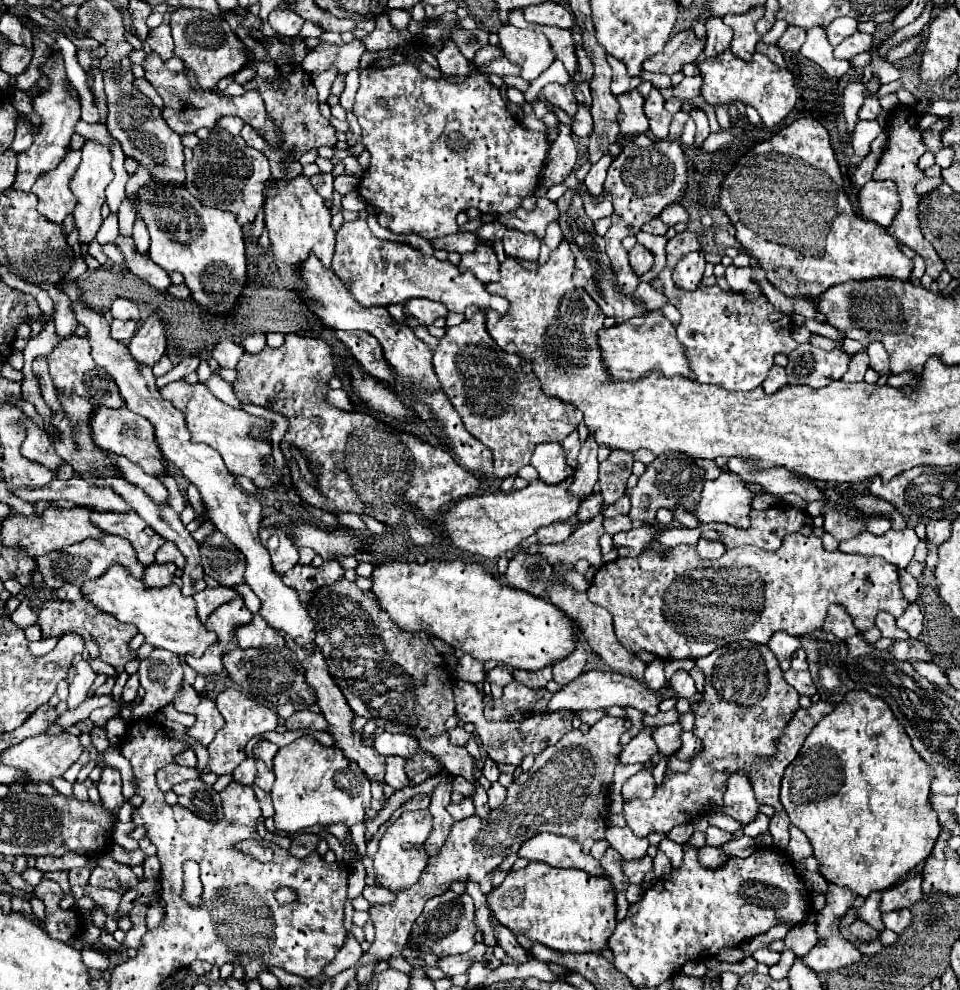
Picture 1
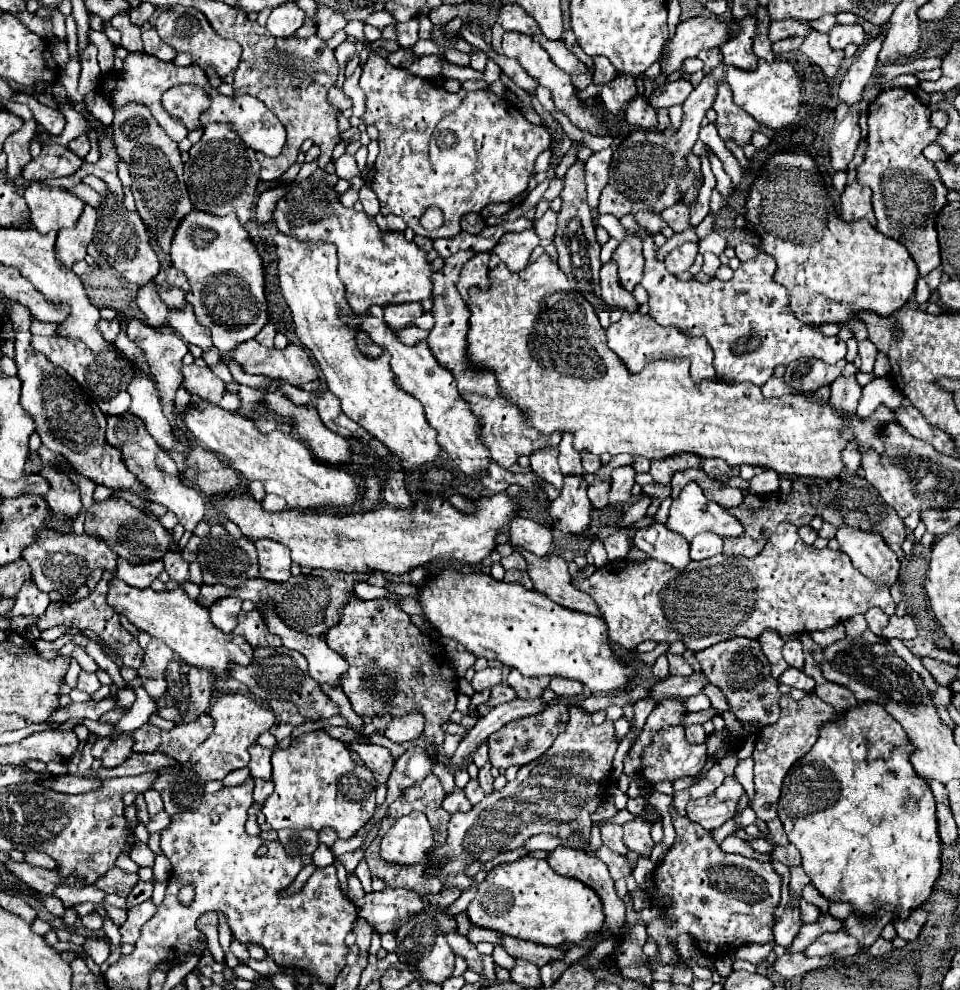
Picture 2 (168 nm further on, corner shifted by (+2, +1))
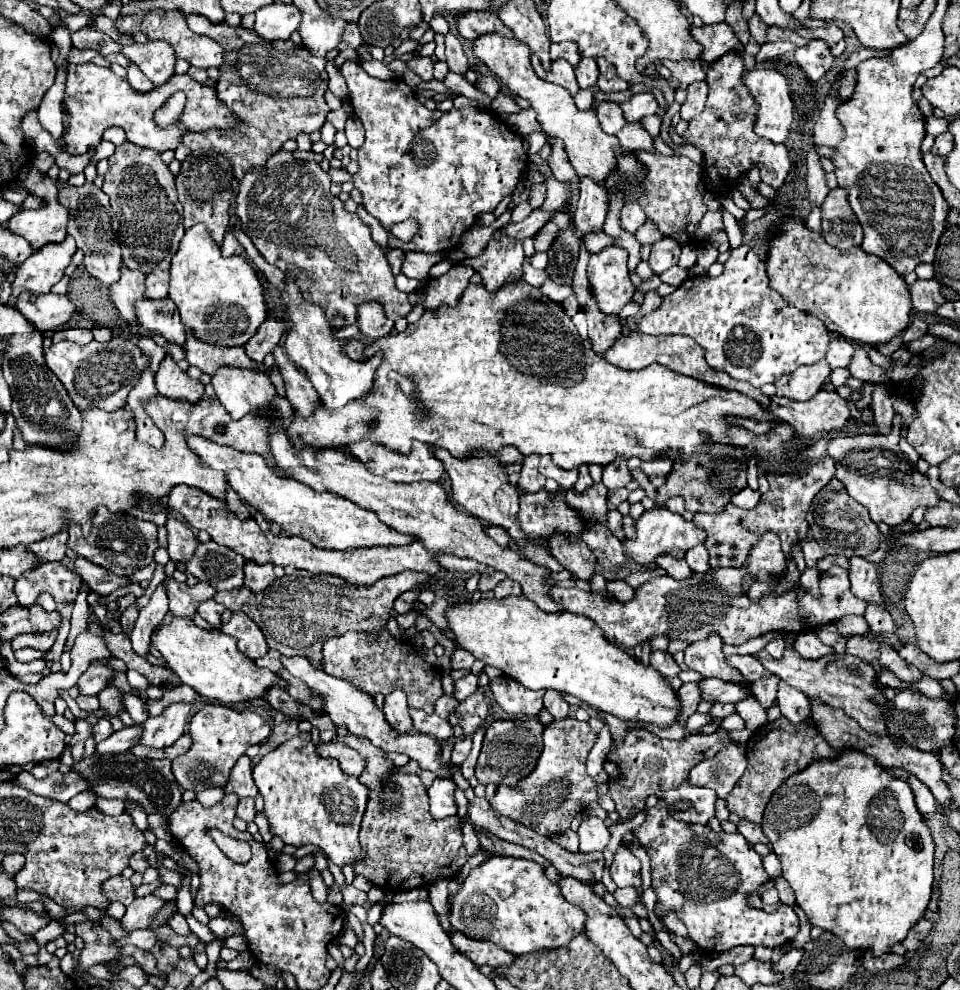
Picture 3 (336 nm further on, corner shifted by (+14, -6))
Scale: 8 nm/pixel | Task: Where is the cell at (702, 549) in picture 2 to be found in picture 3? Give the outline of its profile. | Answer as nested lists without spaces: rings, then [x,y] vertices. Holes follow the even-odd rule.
[[[699,544],[699,546],[695,546],[695,548],[691,548],[687,554],[685,554],[685,560],[687,560],[687,564],[691,566],[691,570],[693,572],[709,572],[709,554],[707,554],[707,548],[703,546],[703,544]]]

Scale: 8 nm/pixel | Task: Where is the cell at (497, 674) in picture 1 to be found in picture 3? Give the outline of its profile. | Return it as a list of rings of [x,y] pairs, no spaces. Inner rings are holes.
[[[467,674],[465,678],[459,678],[459,680],[455,680],[455,698],[461,702],[461,700],[465,700],[465,696],[469,696],[469,694],[473,694],[475,690],[477,690],[477,676],[475,674]]]

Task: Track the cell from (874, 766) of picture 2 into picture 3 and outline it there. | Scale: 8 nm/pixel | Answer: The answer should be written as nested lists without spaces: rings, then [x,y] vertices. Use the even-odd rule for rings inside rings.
[[[845,750],[835,760],[817,760],[803,772],[793,774],[789,780],[783,782],[781,788],[777,788],[773,792],[773,796],[765,808],[761,826],[763,826],[763,832],[769,840],[775,856],[779,858],[779,862],[783,866],[783,878],[791,884],[797,904],[805,912],[809,924],[819,926],[819,928],[829,930],[831,934],[839,936],[849,950],[859,950],[859,952],[871,950],[873,956],[889,954],[891,946],[903,942],[907,932],[923,918],[923,914],[929,906],[929,900],[931,900],[931,890],[933,890],[933,838],[931,838],[931,832],[929,832],[923,816],[917,812],[915,798],[913,798],[909,784],[891,776],[885,768],[881,768],[873,760],[869,760],[869,756],[865,756],[857,750]],[[881,792],[883,792],[883,804],[871,804],[871,800],[875,796],[879,796]]]

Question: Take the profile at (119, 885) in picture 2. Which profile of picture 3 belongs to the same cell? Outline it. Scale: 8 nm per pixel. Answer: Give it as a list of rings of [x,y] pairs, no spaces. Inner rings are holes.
[[[115,876],[103,884],[103,894],[109,900],[117,900],[129,906],[135,900],[135,886],[131,884],[131,880],[125,880],[123,876]]]

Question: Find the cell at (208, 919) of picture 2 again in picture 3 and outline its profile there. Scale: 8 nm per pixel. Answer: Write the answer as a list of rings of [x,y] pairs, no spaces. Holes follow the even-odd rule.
[[[183,882],[183,886],[179,888],[179,892],[177,892],[177,910],[183,914],[183,916],[187,916],[191,910],[193,910],[193,898],[191,898],[191,892],[189,892],[189,884],[187,882]]]

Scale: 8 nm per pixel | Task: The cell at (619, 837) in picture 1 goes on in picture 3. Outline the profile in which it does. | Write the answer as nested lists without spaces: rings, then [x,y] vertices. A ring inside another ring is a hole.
[[[587,816],[583,818],[579,830],[579,850],[581,852],[593,852],[593,850],[603,850],[609,842],[609,830],[605,822],[597,816]]]

